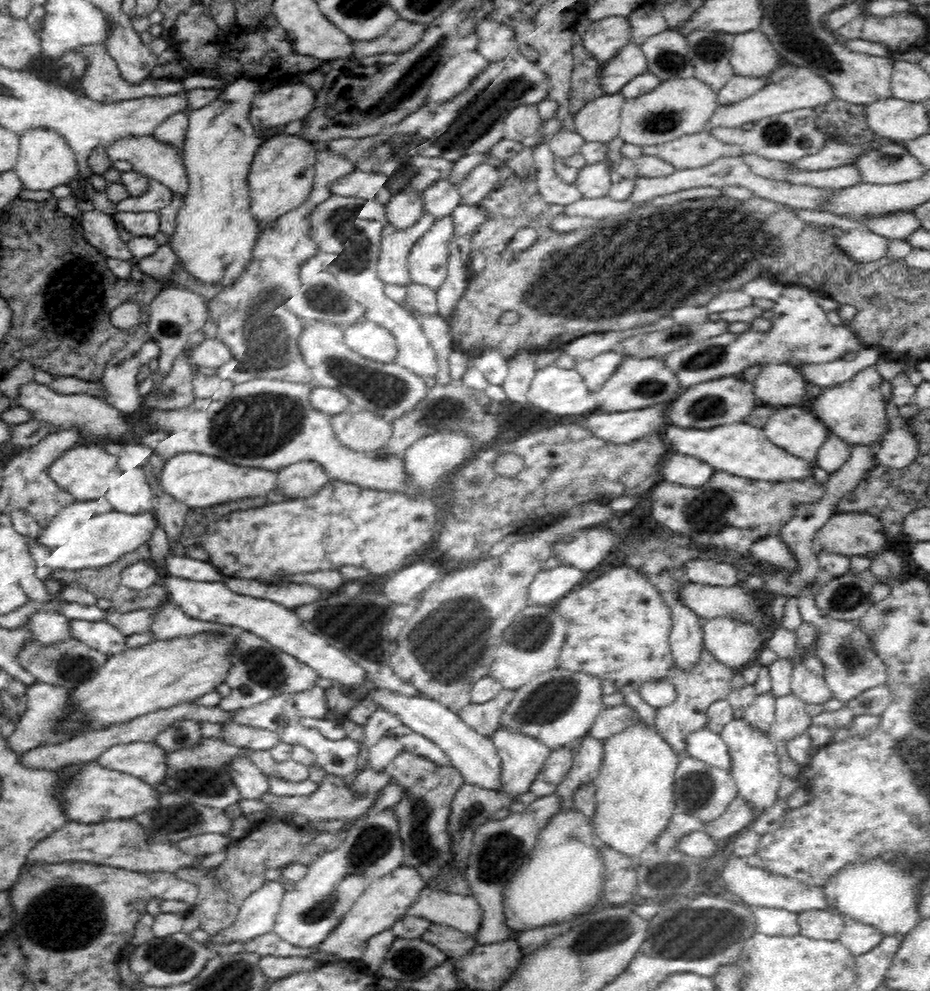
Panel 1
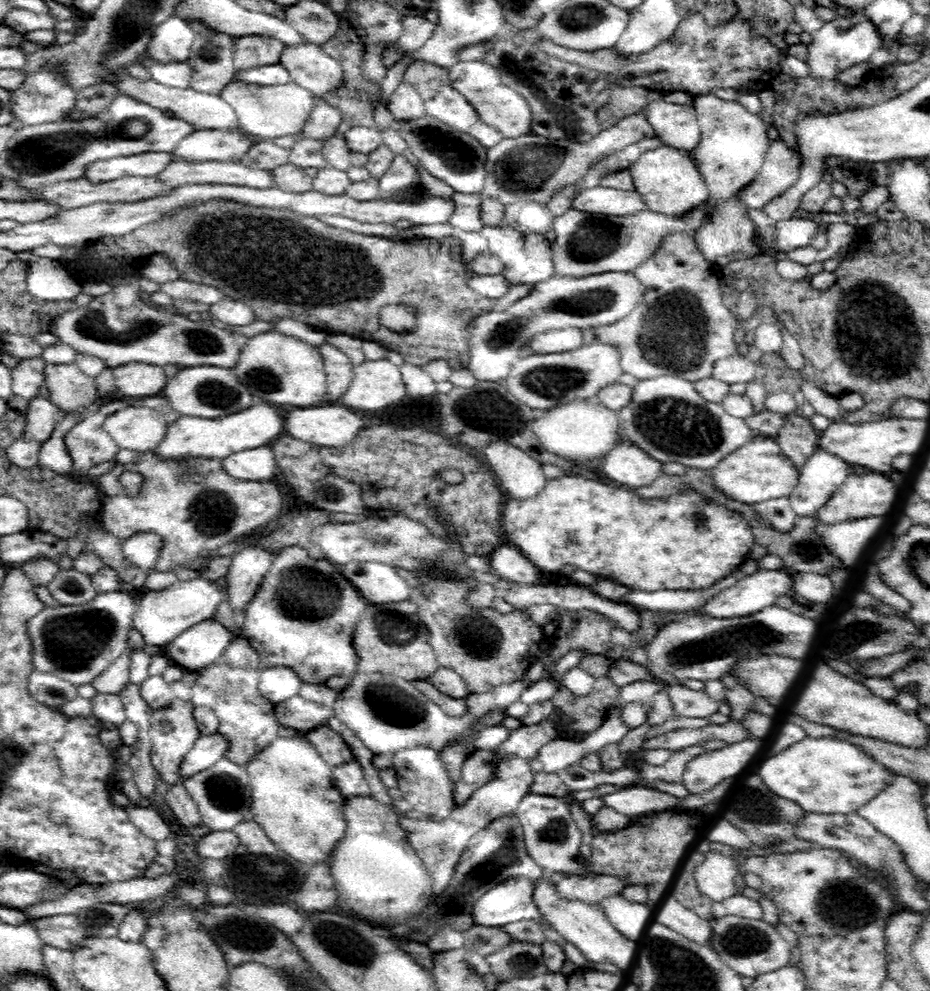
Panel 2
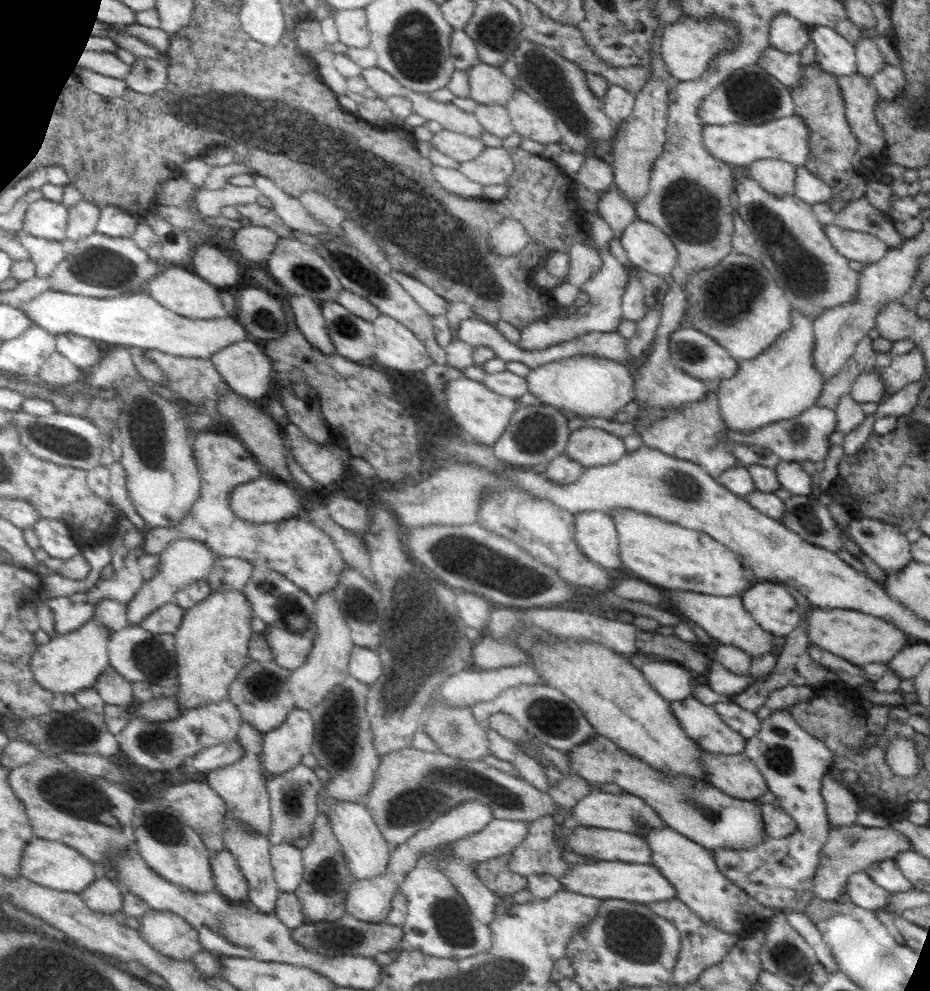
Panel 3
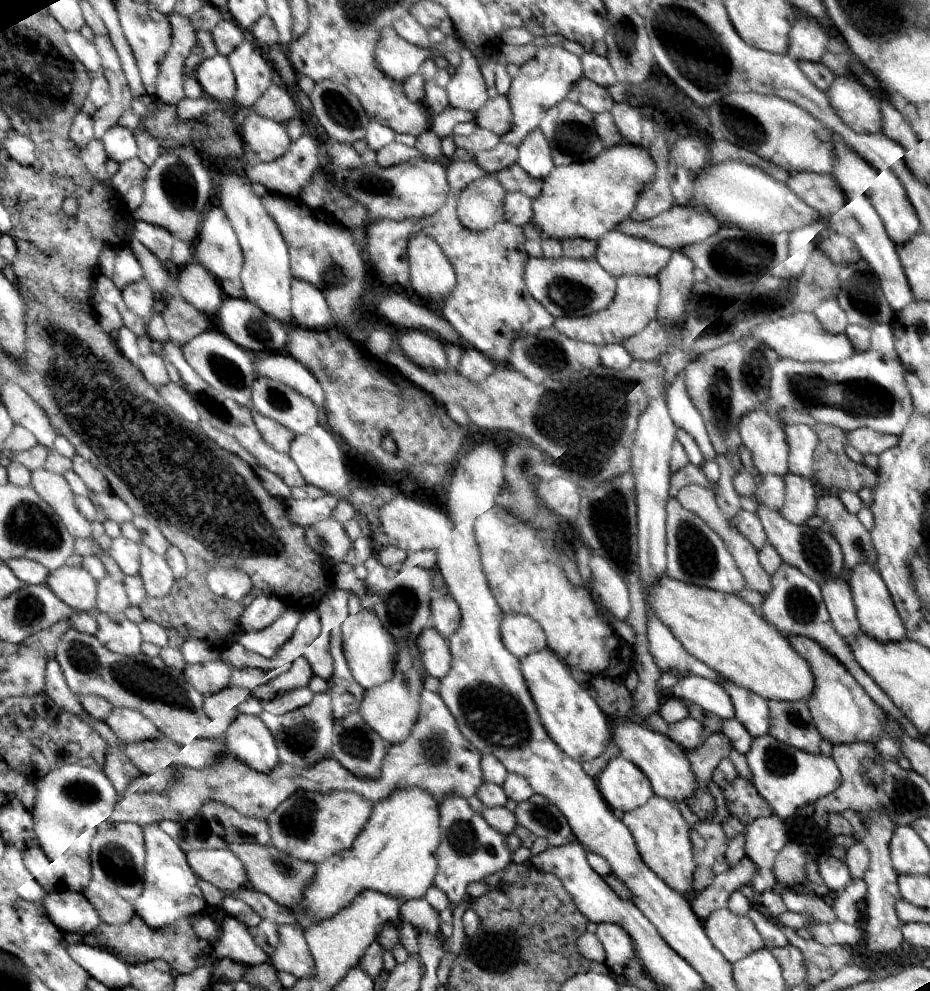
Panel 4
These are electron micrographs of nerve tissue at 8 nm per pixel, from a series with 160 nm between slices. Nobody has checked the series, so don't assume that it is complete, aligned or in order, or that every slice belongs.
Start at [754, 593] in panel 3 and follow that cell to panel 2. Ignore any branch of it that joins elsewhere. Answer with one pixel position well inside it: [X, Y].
[824, 472]

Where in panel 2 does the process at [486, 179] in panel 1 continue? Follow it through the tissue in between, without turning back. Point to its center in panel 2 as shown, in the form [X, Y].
[467, 216]

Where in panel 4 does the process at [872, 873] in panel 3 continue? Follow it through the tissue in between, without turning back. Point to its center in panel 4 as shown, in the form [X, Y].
[911, 853]

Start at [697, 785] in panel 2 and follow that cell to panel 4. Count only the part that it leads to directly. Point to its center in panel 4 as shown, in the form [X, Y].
[800, 507]

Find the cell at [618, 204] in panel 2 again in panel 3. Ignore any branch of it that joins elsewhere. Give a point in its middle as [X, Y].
[647, 247]

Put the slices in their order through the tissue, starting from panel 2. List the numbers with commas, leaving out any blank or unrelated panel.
2, 1, 4, 3

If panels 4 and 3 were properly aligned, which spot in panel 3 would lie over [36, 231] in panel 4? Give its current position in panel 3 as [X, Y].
[125, 119]

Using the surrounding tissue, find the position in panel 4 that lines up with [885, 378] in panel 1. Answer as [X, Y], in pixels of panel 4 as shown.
[130, 199]

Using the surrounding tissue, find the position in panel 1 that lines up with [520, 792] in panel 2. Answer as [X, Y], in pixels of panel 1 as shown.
[412, 795]

